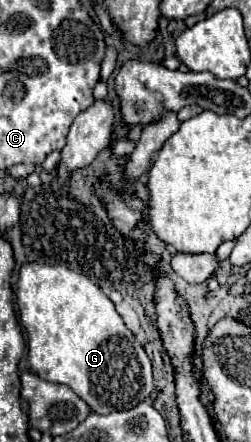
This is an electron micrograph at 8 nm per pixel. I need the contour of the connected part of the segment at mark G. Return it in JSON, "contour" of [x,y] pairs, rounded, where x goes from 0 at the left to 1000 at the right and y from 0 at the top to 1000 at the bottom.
{"contour":[[[108,593],[76,611],[68,633],[68,697],[84,733],[108,751],[108,819],[131,842],[171,860],[275,873],[355,923],[386,937],[434,937],[466,928],[522,928],[610,887],[602,819],[578,792],[538,769],[530,751],[498,738],[466,710],[450,683],[378,647],[347,624],[275,611],[251,597],[147,597]]]}

